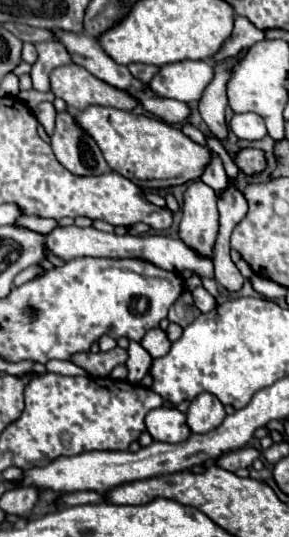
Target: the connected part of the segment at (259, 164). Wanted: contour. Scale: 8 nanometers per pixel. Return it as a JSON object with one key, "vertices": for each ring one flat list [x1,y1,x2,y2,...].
{"vertices":[[243,149,243,151,239,151,235,163,239,169,243,169,249,175,259,173,265,169,265,153,259,149]]}

